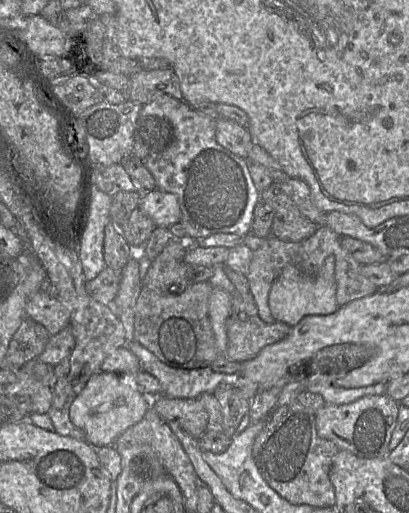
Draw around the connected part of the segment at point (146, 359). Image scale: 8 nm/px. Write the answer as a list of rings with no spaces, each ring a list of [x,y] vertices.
[[[126,341],[126,346],[134,355],[139,359],[141,369],[150,375],[154,376],[160,383],[162,388],[162,394],[170,398],[199,398],[205,393],[214,393],[216,388],[220,385],[230,385],[232,387],[240,389],[244,392],[249,399],[259,392],[259,386],[253,381],[245,378],[241,374],[224,374],[216,373],[212,370],[211,367],[200,368],[200,369],[177,369],[172,368],[163,362],[161,362],[152,352],[144,348],[137,341],[132,341],[128,343]]]

